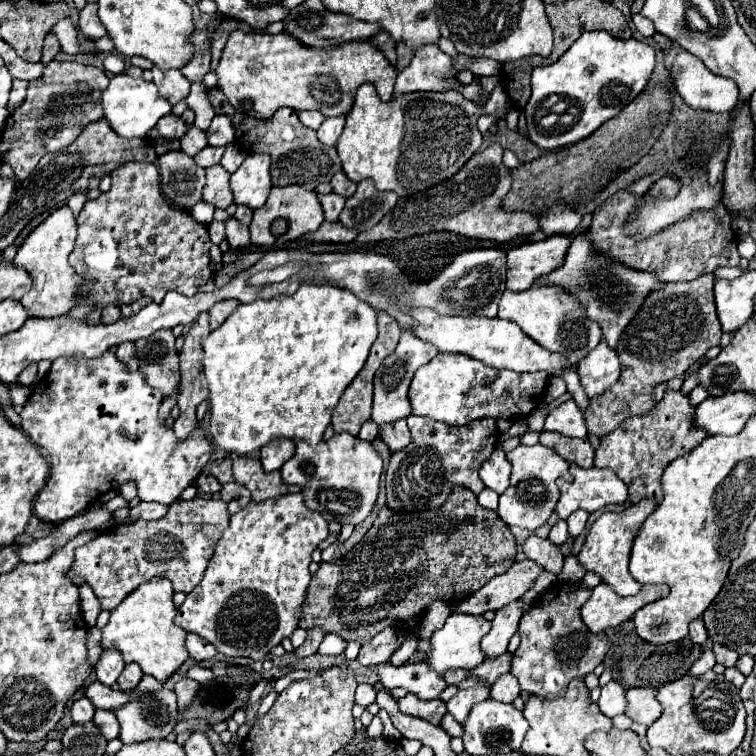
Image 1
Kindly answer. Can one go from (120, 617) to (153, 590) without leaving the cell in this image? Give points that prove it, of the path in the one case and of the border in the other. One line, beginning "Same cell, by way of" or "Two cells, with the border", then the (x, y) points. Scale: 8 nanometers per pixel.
Same cell, by way of (129, 612)

